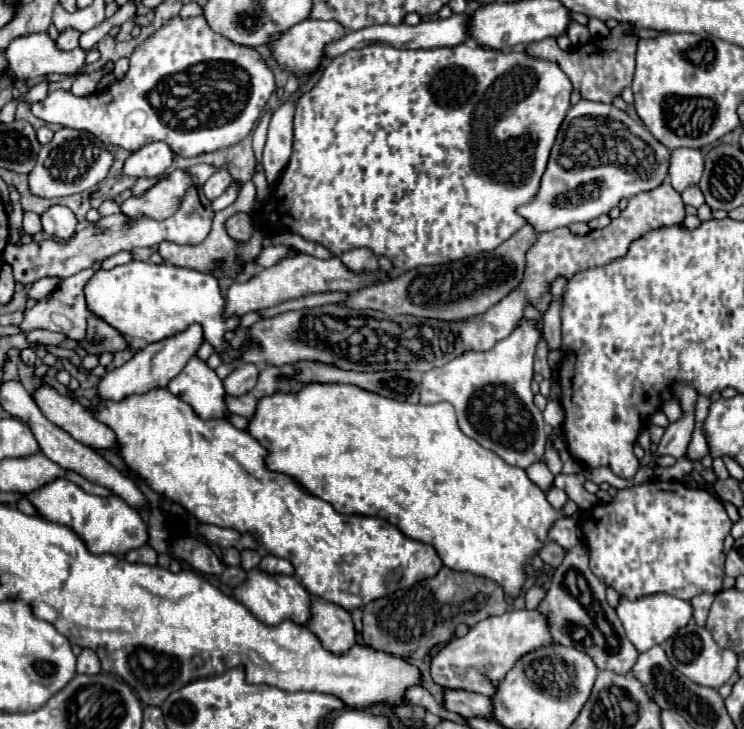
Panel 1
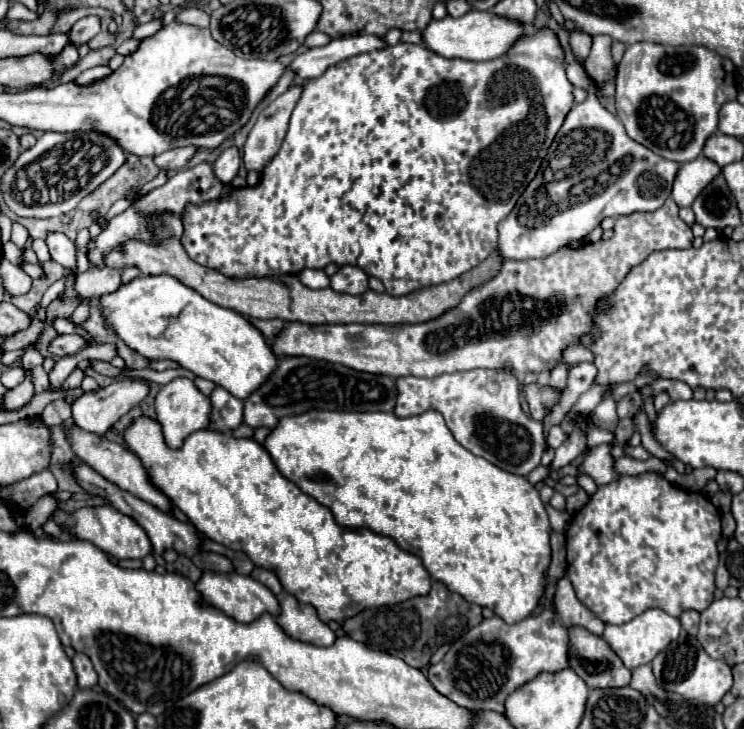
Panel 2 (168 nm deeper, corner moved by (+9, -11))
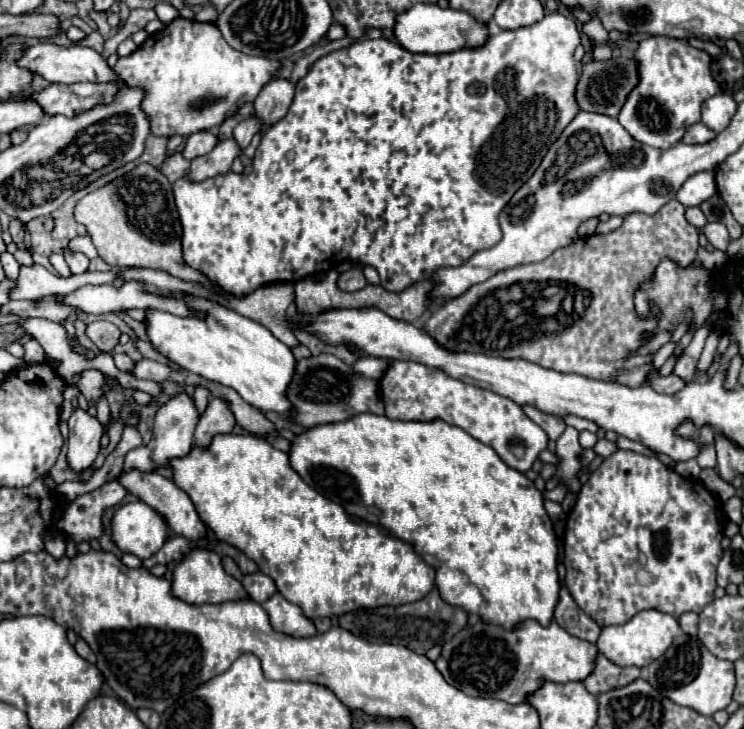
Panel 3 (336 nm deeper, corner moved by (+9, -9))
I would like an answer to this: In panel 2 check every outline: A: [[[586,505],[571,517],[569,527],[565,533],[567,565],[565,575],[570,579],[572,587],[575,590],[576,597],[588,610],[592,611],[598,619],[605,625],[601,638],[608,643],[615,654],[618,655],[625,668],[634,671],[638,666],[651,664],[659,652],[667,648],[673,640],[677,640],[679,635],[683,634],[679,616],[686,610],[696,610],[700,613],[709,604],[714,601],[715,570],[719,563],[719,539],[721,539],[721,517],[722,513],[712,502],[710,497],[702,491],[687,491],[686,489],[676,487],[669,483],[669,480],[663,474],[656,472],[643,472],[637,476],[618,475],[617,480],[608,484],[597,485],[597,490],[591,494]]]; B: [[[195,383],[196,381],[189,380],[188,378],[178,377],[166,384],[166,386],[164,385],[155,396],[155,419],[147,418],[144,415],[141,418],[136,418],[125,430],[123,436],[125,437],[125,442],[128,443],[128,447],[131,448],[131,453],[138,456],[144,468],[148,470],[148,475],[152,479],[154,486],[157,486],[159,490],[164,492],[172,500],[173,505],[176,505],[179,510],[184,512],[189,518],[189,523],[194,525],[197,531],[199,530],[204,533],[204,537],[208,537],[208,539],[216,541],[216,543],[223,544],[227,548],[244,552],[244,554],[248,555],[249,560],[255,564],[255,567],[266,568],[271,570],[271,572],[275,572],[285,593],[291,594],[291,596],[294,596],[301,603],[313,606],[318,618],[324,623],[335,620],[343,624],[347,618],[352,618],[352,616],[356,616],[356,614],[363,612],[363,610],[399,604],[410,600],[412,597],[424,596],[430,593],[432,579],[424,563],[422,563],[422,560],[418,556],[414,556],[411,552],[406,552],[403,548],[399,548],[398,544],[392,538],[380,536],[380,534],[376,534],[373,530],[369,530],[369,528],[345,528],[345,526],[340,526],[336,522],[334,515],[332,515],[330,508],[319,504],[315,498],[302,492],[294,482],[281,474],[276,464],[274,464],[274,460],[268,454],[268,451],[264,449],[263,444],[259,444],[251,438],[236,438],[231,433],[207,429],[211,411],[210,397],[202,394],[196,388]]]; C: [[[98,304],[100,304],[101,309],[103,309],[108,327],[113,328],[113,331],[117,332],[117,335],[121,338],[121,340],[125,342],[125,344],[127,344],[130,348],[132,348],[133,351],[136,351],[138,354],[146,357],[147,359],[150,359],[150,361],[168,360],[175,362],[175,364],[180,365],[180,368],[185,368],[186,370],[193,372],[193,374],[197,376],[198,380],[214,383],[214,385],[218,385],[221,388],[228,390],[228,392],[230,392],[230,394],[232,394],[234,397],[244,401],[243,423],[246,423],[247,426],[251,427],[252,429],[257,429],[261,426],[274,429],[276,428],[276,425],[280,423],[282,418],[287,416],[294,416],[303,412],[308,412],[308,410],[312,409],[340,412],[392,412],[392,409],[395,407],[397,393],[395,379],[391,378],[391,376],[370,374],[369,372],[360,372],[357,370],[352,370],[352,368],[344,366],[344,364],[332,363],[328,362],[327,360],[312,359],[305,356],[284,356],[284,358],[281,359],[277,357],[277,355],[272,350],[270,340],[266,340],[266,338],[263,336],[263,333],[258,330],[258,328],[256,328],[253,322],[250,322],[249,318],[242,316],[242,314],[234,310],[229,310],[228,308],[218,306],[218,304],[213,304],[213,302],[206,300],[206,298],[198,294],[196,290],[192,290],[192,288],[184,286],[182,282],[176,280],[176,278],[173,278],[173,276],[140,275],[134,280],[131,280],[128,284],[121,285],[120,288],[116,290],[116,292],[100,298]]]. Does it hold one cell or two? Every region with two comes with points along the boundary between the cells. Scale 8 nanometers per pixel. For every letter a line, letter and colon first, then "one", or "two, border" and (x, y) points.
A: two, border (678, 618), (658, 607), (650, 607), (623, 623), (608, 623), (605, 625)
B: two, border (155, 418), (165, 443), (174, 449), (180, 447), (193, 431), (206, 429)
C: two, border (280, 358), (274, 371), (267, 379), (243, 400)

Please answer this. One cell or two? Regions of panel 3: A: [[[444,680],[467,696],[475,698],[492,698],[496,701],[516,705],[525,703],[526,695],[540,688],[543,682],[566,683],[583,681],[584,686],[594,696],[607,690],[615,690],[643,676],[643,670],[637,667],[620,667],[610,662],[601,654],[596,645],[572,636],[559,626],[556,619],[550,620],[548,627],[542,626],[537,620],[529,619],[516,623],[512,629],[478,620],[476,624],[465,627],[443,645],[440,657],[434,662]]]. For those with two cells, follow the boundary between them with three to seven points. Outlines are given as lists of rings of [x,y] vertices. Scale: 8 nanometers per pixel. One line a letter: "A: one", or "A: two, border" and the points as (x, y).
A: two, border (598, 651), (592, 663), (591, 671), (582, 680)

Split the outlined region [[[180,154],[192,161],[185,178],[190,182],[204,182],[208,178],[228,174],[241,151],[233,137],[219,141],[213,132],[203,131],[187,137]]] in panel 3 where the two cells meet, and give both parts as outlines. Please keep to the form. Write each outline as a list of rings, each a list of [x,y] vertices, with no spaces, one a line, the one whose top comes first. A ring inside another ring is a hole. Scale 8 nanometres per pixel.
[[[211,131],[196,132],[187,137],[184,142],[184,148],[182,148],[180,154],[186,158],[186,160],[194,160],[204,154],[211,152],[213,148],[217,146],[219,139],[217,135],[214,135]]]
[[[233,137],[219,141],[211,152],[204,154],[204,156],[194,158],[190,162],[190,168],[186,172],[185,178],[188,178],[190,182],[204,182],[208,178],[228,174],[237,156],[241,156],[241,151]]]

